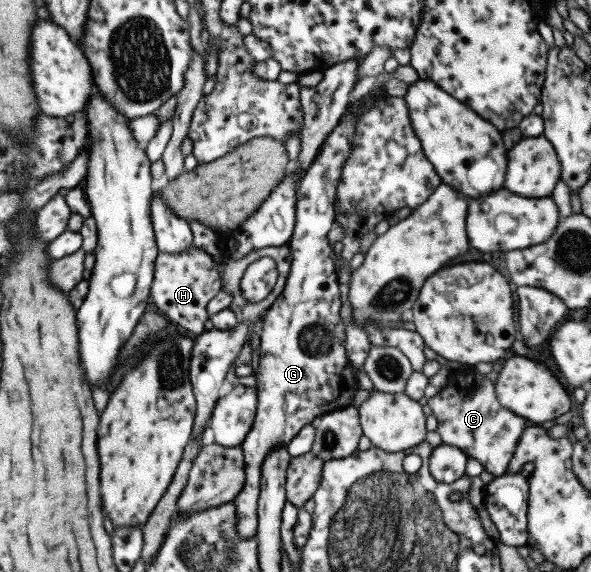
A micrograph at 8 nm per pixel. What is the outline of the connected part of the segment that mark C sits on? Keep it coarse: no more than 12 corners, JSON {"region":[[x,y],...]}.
{"region":[[474,367],[426,409],[444,445],[503,475],[529,422]]}

